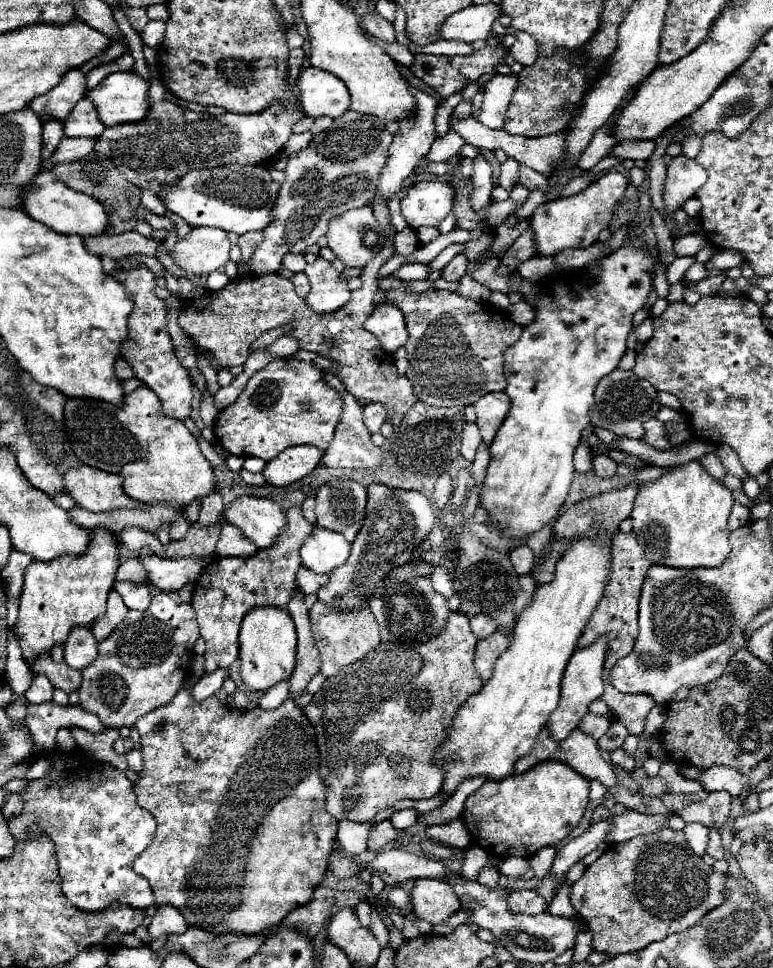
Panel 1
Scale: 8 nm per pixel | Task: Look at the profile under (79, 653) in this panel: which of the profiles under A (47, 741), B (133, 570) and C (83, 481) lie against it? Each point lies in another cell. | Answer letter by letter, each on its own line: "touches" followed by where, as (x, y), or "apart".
A: apart
B: apart
C: apart

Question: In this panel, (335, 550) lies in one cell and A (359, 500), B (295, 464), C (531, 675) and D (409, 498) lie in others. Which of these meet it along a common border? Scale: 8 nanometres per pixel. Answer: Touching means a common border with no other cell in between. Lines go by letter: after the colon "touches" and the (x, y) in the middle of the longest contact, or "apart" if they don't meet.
A: touches (334, 530)
B: apart
C: apart
D: touches (345, 561)

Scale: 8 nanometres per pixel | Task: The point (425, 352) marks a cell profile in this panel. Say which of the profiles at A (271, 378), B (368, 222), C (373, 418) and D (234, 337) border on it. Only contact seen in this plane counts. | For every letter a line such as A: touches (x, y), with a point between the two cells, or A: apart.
A: apart
B: apart
C: apart
D: touches (411, 387)

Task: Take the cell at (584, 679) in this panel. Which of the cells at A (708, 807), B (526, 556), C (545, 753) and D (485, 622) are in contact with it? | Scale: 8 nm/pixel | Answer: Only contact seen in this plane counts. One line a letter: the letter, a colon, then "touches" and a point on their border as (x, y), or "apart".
A: apart
B: apart
C: touches (561, 739)
D: apart

